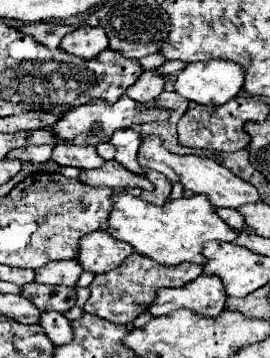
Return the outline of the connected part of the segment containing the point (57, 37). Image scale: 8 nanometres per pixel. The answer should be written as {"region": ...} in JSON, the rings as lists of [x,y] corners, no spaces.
{"region":[[[41,21],[35,25],[17,25],[17,29],[21,33],[35,37],[41,45],[45,45],[49,49],[59,49],[61,37],[71,31],[69,25],[57,25],[57,23],[49,23],[49,21]]]}

